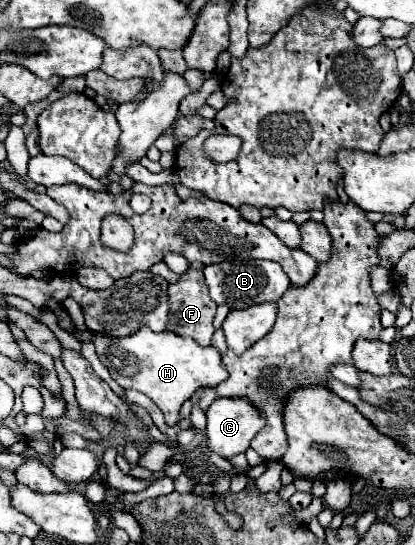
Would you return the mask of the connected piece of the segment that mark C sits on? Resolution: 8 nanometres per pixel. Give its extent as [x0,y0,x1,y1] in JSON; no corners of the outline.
[206,397,266,457]

